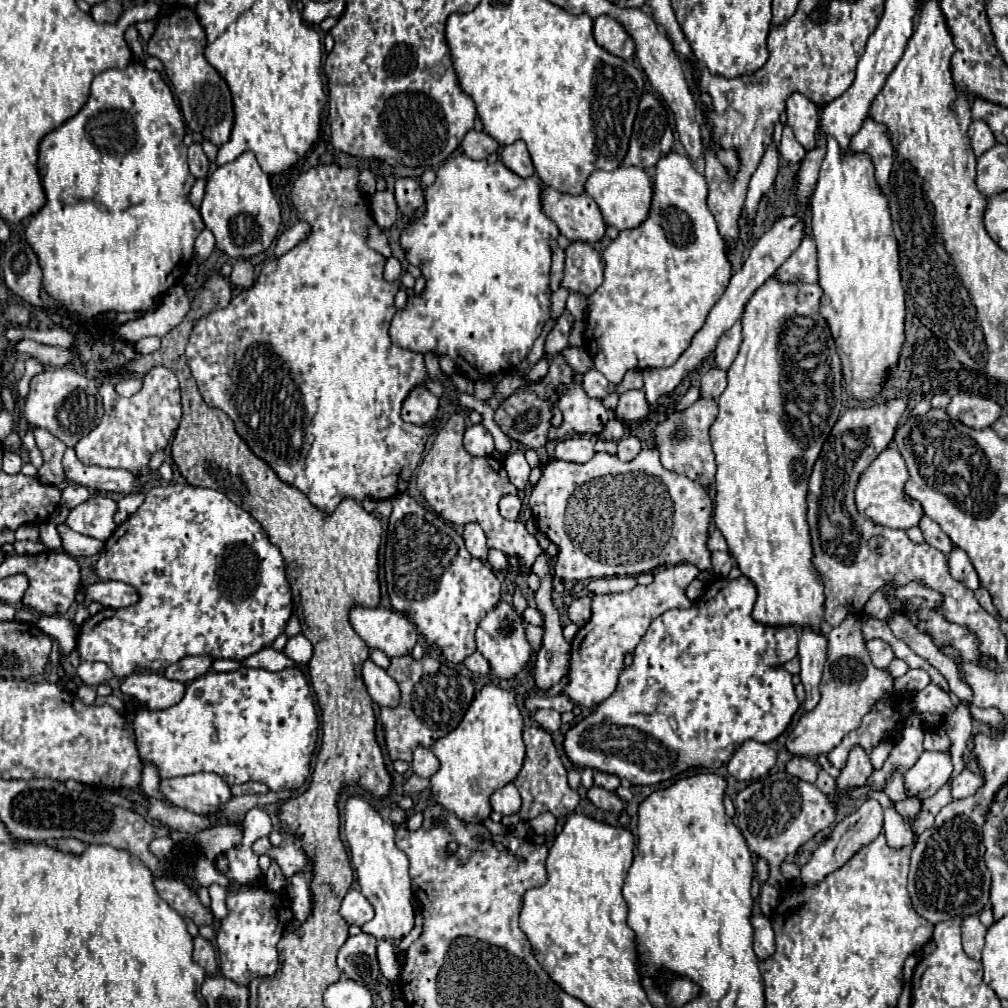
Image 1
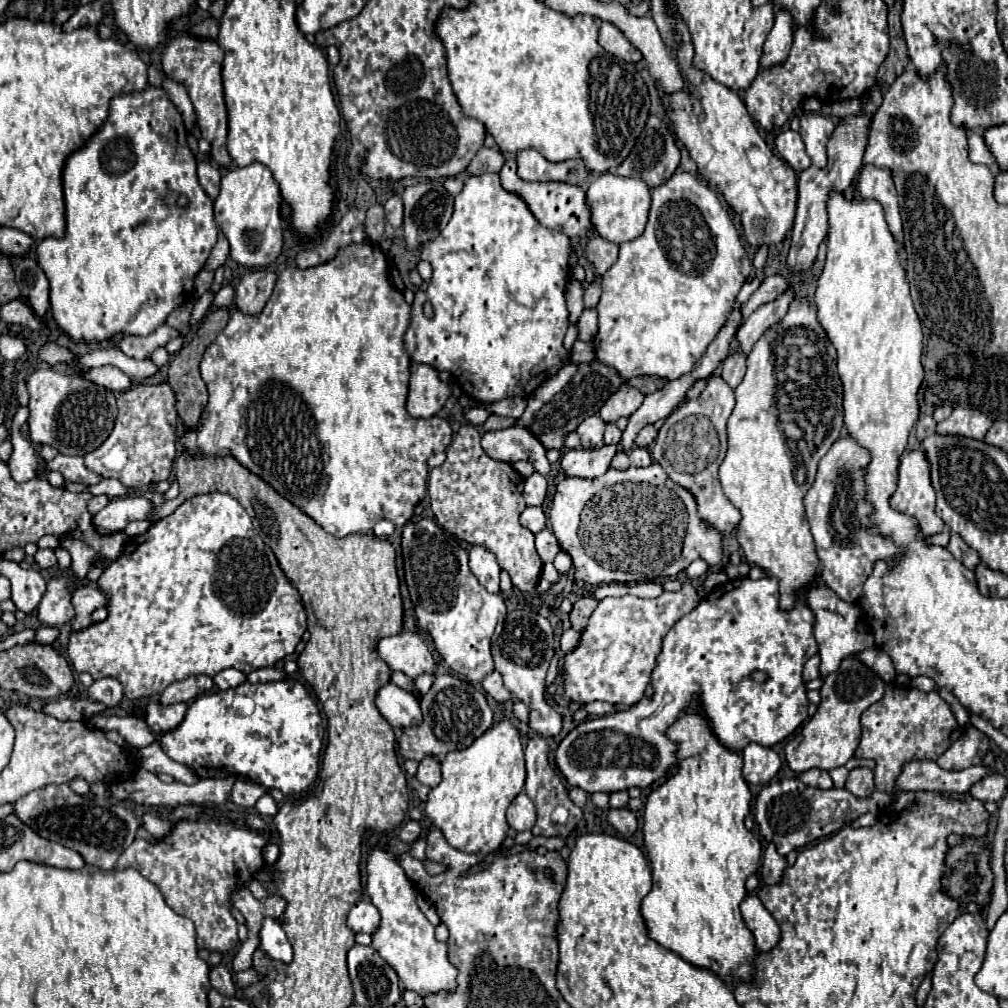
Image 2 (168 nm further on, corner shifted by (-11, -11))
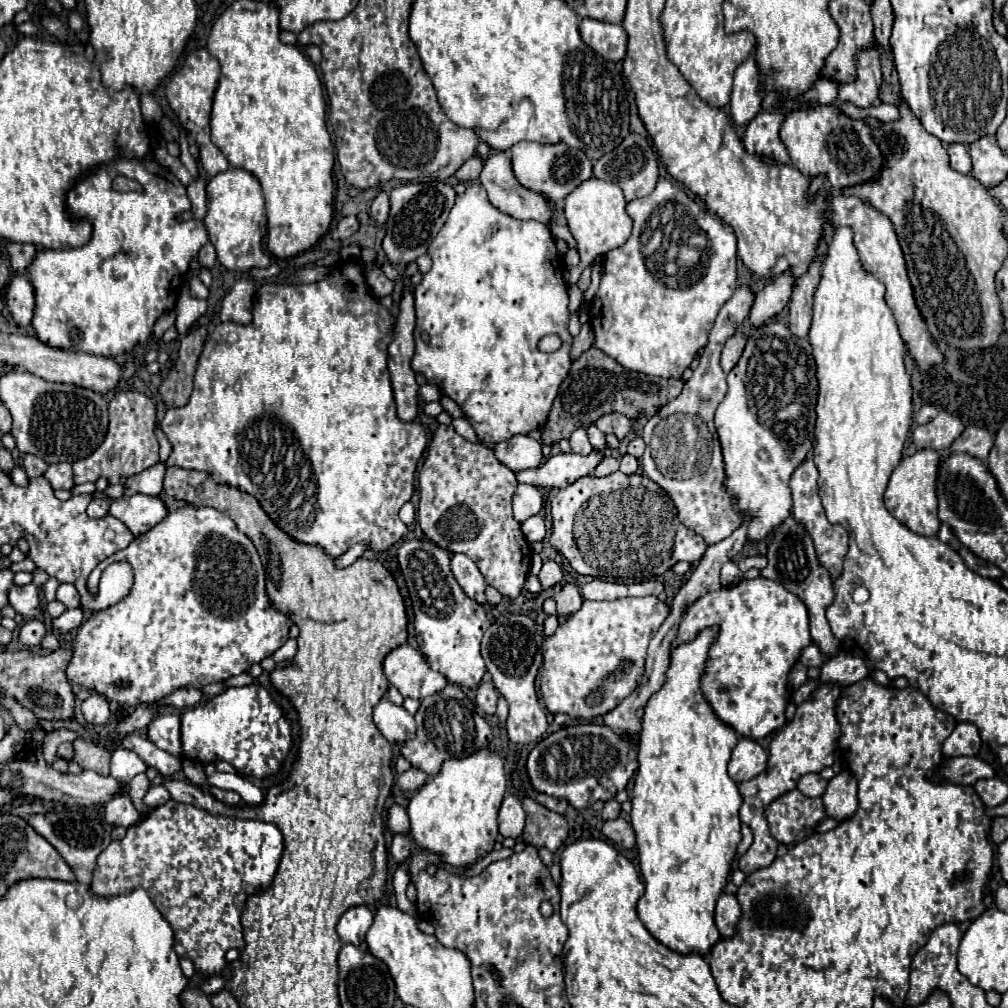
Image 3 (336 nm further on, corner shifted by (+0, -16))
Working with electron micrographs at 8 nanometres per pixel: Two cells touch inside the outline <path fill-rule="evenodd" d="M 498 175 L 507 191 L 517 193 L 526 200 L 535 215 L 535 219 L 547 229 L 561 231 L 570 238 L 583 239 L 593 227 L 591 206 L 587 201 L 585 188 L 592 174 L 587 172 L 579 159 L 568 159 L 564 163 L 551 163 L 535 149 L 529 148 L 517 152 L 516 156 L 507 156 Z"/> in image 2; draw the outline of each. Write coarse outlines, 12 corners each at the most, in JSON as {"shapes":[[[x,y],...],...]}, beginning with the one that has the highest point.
{"shapes":[[[532,148],[517,152],[524,182],[585,189],[593,177],[579,159],[551,163]],[[516,158],[498,175],[547,229],[583,239],[593,227],[586,190],[524,182]]]}

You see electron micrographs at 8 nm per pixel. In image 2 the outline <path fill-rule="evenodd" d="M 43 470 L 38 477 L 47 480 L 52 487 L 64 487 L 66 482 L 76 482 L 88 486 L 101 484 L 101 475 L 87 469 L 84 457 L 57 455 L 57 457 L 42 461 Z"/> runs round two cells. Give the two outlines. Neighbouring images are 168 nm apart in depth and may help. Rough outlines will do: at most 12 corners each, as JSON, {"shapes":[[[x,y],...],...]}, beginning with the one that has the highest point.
{"shapes":[[[57,455],[42,461],[65,482],[101,484],[101,475],[87,469],[84,457]],[[43,469],[38,477],[52,487],[64,487],[63,475],[58,471]]]}

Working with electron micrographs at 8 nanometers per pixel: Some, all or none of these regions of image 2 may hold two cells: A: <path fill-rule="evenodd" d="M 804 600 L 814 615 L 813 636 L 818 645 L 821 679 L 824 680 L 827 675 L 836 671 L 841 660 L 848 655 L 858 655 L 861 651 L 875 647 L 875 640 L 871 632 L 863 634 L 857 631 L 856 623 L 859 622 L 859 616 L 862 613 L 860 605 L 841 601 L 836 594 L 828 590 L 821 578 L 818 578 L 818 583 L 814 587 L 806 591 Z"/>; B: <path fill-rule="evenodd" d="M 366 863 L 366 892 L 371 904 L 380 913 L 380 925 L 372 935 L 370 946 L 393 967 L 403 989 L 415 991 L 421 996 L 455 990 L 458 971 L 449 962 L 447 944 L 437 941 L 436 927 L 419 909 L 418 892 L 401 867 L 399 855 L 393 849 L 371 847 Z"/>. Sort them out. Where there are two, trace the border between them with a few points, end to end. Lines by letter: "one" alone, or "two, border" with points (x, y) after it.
A: one
B: one

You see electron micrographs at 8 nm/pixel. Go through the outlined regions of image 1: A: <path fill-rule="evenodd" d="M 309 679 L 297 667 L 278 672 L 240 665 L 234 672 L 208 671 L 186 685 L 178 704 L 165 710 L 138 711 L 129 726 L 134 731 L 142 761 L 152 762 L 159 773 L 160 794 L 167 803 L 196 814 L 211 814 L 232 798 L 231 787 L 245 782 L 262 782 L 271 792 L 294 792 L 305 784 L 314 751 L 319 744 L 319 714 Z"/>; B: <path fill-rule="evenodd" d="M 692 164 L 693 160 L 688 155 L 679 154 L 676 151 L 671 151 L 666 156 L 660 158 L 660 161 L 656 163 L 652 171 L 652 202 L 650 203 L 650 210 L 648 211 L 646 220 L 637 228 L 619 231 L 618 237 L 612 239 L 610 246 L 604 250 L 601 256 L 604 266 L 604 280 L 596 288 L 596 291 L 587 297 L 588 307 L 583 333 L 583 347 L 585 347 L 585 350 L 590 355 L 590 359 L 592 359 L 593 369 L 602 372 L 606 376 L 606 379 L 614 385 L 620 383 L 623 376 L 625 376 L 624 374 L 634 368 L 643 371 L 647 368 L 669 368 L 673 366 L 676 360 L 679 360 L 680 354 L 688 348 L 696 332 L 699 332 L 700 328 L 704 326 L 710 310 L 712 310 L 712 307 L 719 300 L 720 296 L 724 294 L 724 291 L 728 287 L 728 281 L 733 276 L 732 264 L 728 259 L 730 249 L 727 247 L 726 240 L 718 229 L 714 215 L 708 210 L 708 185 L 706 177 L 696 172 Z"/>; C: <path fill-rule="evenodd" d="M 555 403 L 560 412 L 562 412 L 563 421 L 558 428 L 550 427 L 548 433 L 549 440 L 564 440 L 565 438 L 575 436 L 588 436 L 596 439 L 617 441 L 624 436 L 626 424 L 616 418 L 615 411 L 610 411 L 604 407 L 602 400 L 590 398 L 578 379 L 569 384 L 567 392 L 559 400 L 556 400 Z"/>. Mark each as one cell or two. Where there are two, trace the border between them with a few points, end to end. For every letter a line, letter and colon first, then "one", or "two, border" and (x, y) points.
A: two, border (161, 779), (198, 771), (210, 771), (219, 775), (230, 787)
B: one
C: two, border (615, 418), (612, 417), (601, 428), (596, 437)

